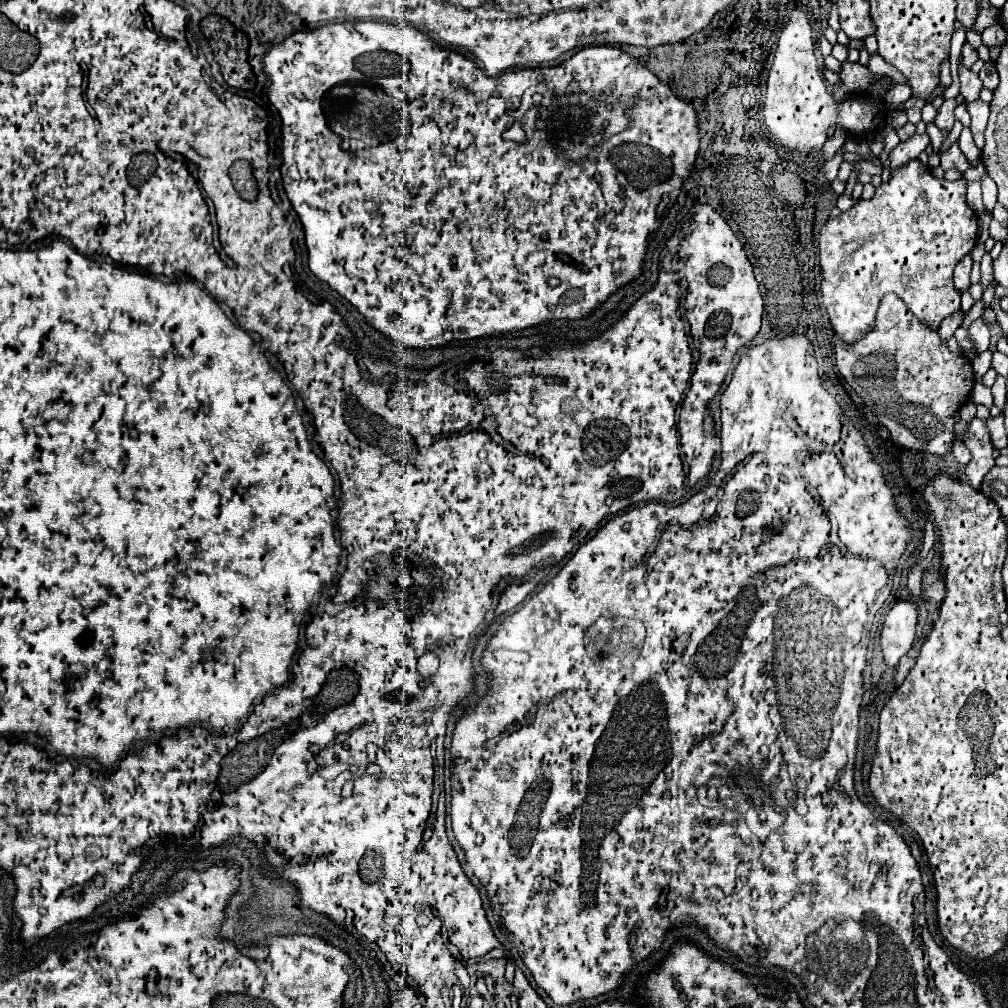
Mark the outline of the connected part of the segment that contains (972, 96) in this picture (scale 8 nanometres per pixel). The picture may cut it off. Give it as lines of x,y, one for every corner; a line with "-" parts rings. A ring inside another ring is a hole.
961,66
959,68
959,80
961,80
961,96
965,98
965,102
977,100
979,98
979,92
983,88
983,82
979,80
979,76

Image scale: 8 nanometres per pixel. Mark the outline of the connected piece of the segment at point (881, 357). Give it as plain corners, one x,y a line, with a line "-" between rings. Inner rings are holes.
885,294
877,308
875,326
861,340
845,344
839,342
835,348
837,368
849,386
863,398
863,402
873,410
881,424
891,432
893,442
911,448
943,456
953,448
955,442
955,414
969,400
971,388
975,382
971,360
963,354
955,354
939,338
937,330
929,330
927,324
921,324
913,312
905,308
905,302
897,294

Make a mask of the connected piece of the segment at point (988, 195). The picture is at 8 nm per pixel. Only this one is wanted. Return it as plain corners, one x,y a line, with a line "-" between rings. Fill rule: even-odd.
985,172
985,174
983,174
983,178
981,178
981,189
983,204
985,204
985,208
991,212
991,210
993,210
993,206
995,206
995,202
997,202
998,190
995,182
991,180
989,172

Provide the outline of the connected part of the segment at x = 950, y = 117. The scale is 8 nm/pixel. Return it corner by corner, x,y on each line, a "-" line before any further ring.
945,100
943,102
943,106
939,108
939,114
937,114
937,120
935,120
937,128
947,130
947,132
953,128
953,124
955,124
955,114
953,114
955,106
957,106
957,100

